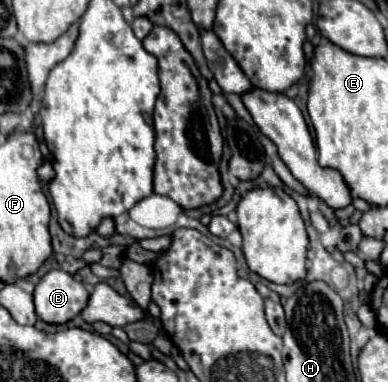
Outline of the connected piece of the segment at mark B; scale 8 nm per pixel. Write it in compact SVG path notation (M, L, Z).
M64 270L46 272L34 290L38 318L48 324L64 324L78 316L88 302L86 286Z

